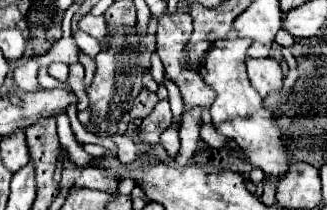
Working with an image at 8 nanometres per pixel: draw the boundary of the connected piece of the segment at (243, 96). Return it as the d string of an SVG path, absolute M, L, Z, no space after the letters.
M221 38L211 44L207 54L203 54L199 62L199 72L203 80L217 92L217 98L211 106L211 118L215 130L235 140L239 148L245 152L249 164L253 168L263 170L267 176L283 176L287 174L293 154L283 140L281 128L275 124L275 114L263 106L263 98L251 86L245 70L247 48L251 46L249 38Z

